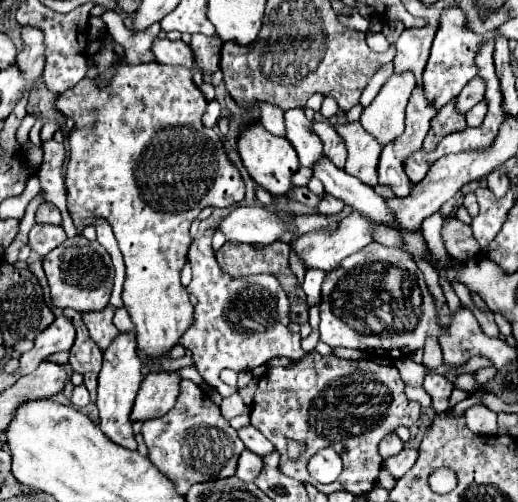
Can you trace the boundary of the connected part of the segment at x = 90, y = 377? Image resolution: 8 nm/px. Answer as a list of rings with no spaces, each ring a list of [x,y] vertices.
[[[65,308],[63,314],[73,322],[75,330],[77,330],[77,340],[75,340],[75,344],[71,348],[69,364],[71,364],[73,372],[83,374],[83,384],[87,386],[87,390],[91,394],[91,402],[95,402],[97,376],[99,376],[102,367],[103,351],[91,340],[89,330],[87,330],[87,326],[81,320],[81,312]]]

